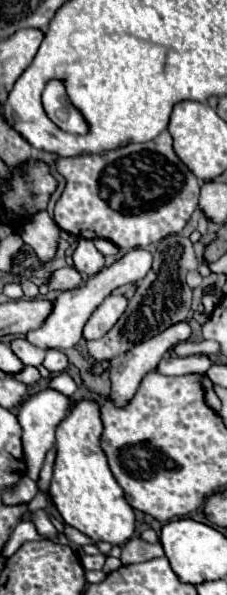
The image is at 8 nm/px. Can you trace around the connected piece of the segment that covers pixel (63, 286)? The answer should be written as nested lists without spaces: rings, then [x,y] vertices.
[[[66,266],[66,268],[54,270],[54,272],[50,274],[50,280],[40,286],[40,292],[42,292],[42,294],[48,294],[48,292],[52,292],[52,290],[64,292],[64,290],[72,290],[74,286],[80,286],[80,284],[82,284],[80,274],[78,274],[74,268]]]

